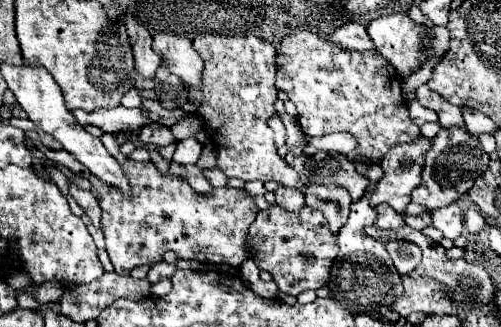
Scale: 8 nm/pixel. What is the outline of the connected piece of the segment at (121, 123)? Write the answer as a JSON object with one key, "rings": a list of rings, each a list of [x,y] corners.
{"rings":[[[117,106],[111,110],[95,110],[95,112],[83,112],[83,110],[75,110],[73,116],[77,118],[77,122],[81,126],[99,126],[103,132],[115,134],[121,130],[139,130],[145,124],[153,122],[153,120],[145,120],[139,112],[139,108],[125,108],[125,106]]]}

